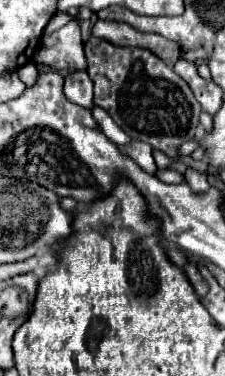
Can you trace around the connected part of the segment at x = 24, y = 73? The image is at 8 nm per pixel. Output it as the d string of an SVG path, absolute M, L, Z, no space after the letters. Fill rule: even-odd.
M26 63L26 65L20 69L20 77L22 77L22 81L24 81L26 85L32 85L32 83L36 81L36 77L38 77L36 65L34 65L34 63Z

